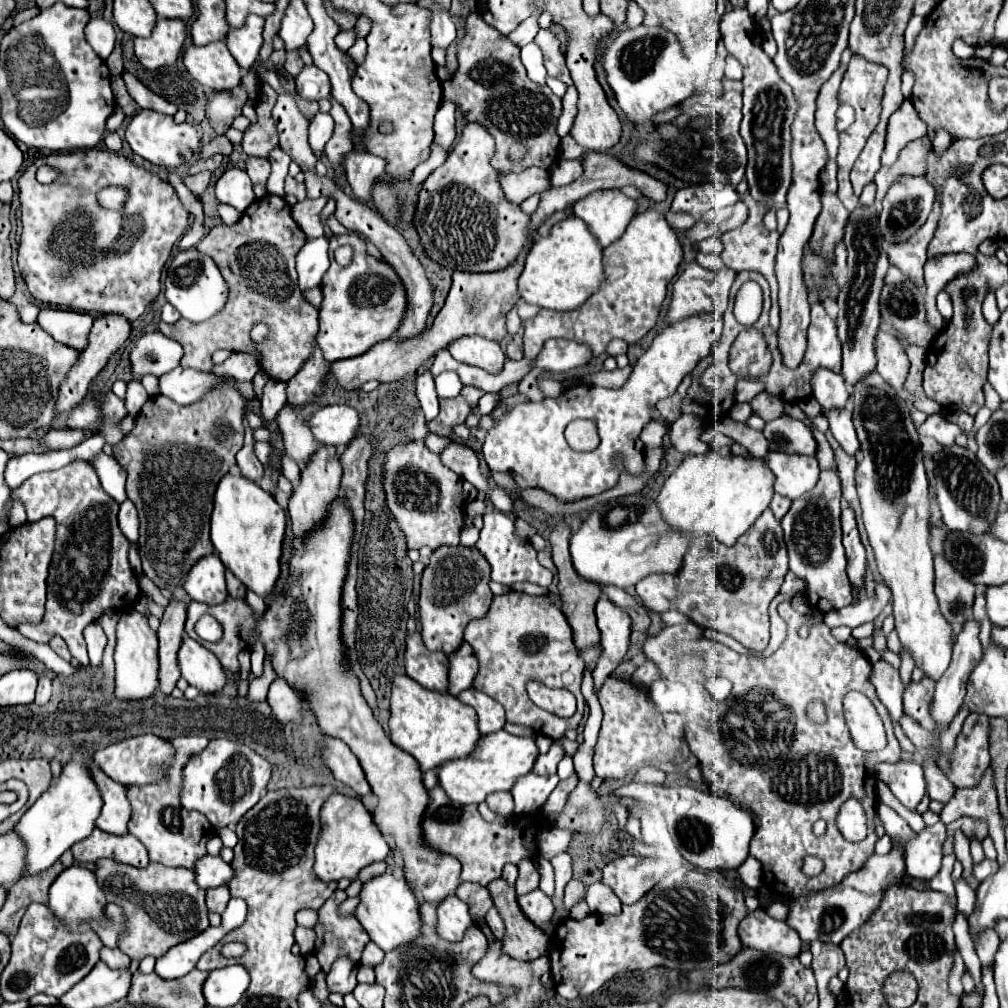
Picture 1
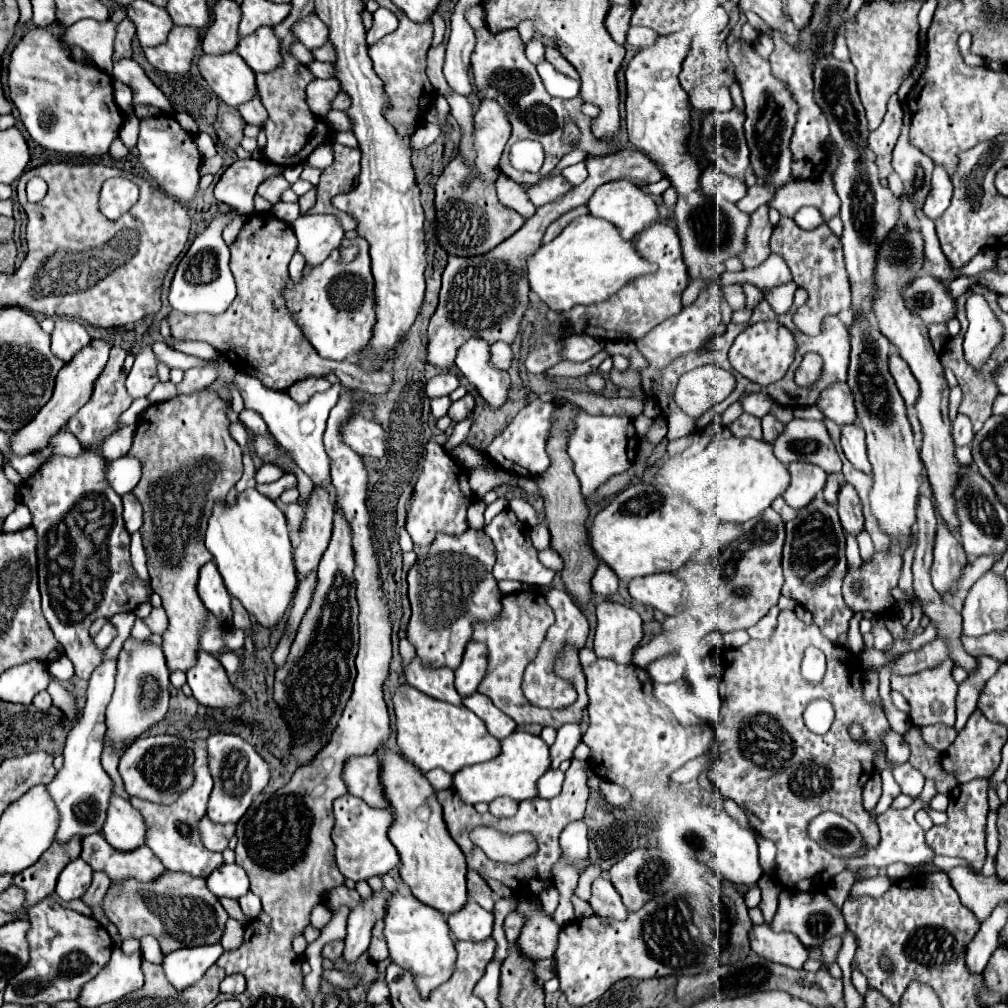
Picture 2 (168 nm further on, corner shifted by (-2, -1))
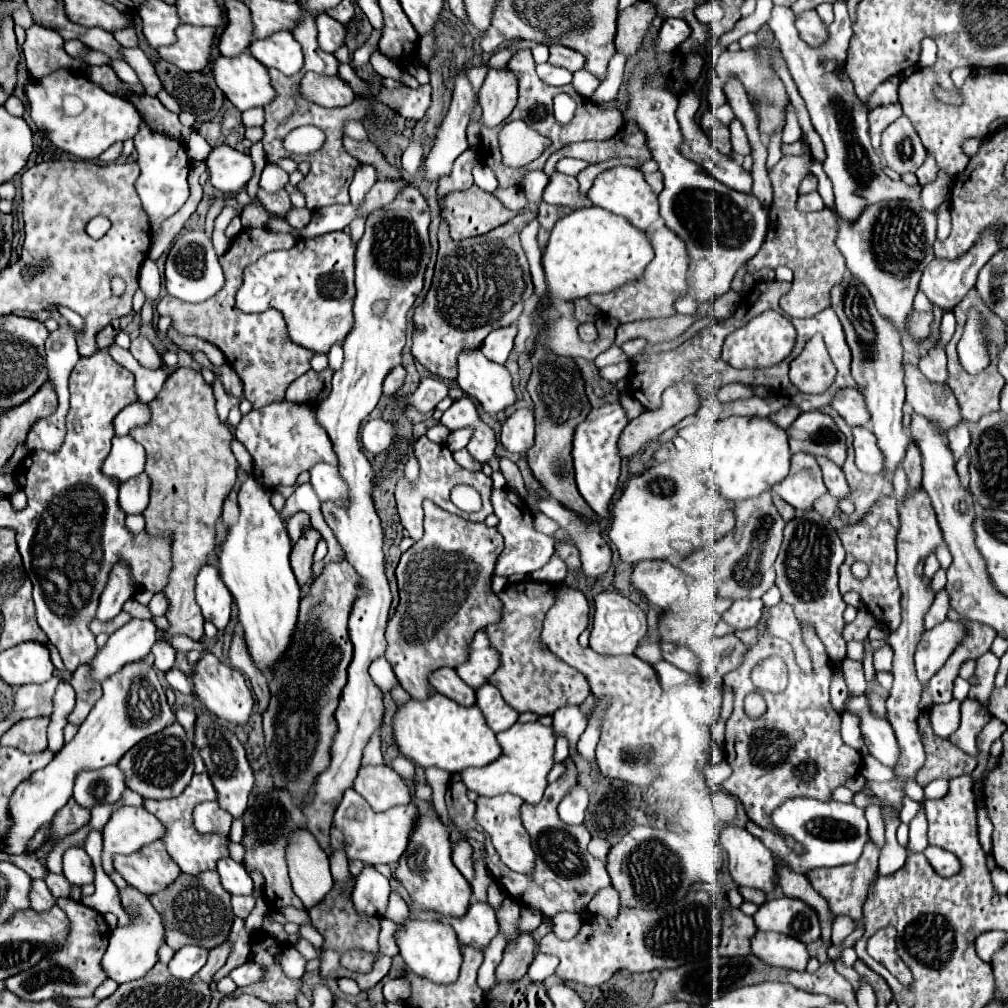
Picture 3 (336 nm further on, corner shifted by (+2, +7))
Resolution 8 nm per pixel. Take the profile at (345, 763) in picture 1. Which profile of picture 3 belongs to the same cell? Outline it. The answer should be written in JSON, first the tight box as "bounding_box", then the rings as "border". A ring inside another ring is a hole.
{"bounding_box":[354,764,412,812],"border":[[[386,764],[360,768],[354,780],[354,790],[372,806],[374,812],[384,812],[392,806],[408,804],[412,800],[410,788]]]}

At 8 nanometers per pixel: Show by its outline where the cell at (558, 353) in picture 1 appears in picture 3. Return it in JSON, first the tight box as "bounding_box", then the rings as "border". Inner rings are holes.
{"bounding_box":[578,322,598,342],"border":[[[586,322],[586,324],[580,324],[578,326],[578,334],[584,342],[594,342],[598,338],[598,332],[596,332],[596,326],[592,322]]]}

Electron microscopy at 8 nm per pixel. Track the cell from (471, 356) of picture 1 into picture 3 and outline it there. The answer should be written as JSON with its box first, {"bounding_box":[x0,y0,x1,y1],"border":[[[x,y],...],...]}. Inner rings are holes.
{"bounding_box":[456,350,518,414],"border":[[[480,350],[460,354],[456,384],[476,398],[488,414],[500,414],[518,402],[510,372],[500,364],[492,364]]]}

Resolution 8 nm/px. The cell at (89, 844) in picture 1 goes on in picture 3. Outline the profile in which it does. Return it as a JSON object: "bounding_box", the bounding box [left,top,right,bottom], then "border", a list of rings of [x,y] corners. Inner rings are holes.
{"bounding_box":[114,840,182,894],"border":[[[156,840],[136,854],[114,856],[114,868],[122,878],[144,894],[158,894],[182,874],[178,864],[168,856],[164,842]]]}

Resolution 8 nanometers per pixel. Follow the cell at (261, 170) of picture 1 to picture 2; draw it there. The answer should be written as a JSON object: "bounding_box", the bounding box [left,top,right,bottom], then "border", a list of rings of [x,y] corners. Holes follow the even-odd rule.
{"bounding_box":[258,174,290,204],"border":[[[276,174],[276,176],[266,178],[266,180],[258,186],[258,194],[260,194],[262,198],[266,198],[268,202],[276,204],[276,202],[280,200],[280,194],[282,194],[288,186],[290,186],[290,184],[286,182],[286,178],[284,178],[282,174]]]}

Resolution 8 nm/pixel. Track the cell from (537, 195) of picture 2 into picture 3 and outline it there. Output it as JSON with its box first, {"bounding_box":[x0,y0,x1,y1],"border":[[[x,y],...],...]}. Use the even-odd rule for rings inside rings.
{"bounding_box":[544,172,592,210],"border":[[[554,172],[550,176],[550,182],[544,190],[544,200],[548,204],[568,206],[568,208],[574,208],[574,210],[584,208],[586,200],[588,200],[588,206],[592,206],[590,198],[586,198],[578,192],[578,180],[574,176],[566,176],[566,174],[560,174],[560,172]]]}

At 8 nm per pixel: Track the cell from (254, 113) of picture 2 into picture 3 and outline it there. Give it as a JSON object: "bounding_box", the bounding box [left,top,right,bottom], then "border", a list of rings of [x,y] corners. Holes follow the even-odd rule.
{"bounding_box":[242,108,264,126],"border":[[[252,108],[248,112],[242,112],[242,122],[244,122],[244,126],[262,126],[264,124],[264,110]]]}

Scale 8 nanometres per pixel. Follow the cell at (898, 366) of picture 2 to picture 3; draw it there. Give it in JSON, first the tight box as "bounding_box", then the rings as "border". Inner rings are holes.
{"bounding_box":[904,364,964,434],"border":[[[906,364],[904,372],[906,372],[904,376],[906,404],[912,406],[916,414],[922,414],[924,418],[928,418],[944,434],[950,428],[964,422],[964,418],[960,416],[958,400],[952,388],[948,388],[948,384],[936,384],[926,380],[924,374],[912,364]]]}

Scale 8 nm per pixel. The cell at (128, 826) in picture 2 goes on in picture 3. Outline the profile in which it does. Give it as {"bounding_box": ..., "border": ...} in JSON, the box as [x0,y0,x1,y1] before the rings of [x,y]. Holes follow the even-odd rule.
{"bounding_box":[102,806,166,874],"border":[[[120,806],[102,830],[104,871],[108,874],[114,871],[112,865],[114,854],[134,854],[140,848],[152,844],[154,840],[164,838],[164,834],[166,834],[164,824],[160,824],[160,820],[146,808]]]}

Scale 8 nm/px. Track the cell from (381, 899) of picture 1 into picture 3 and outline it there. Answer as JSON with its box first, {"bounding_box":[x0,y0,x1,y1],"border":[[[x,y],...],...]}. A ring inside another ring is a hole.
{"bounding_box":[396,920,462,984],"border":[[[408,920],[402,930],[396,934],[400,954],[406,962],[406,968],[416,976],[428,978],[436,984],[452,984],[458,980],[462,952],[460,942],[456,940],[456,932],[452,926],[444,926],[442,922],[424,922],[424,920]]]}

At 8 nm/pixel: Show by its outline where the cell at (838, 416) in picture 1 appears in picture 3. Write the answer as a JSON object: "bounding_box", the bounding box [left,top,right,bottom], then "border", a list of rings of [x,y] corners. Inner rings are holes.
{"bounding_box":[854,428,884,474],"border":[[[854,428],[856,466],[866,474],[884,474],[884,456],[870,428]]]}

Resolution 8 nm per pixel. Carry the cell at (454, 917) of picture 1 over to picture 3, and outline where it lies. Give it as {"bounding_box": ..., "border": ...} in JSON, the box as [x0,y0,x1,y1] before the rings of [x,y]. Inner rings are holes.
{"bounding_box":[440,902,498,950],"border":[[[472,902],[466,916],[462,918],[440,918],[440,920],[448,922],[456,930],[462,946],[472,946],[478,950],[484,950],[498,934],[496,914],[490,904],[482,902]]]}

